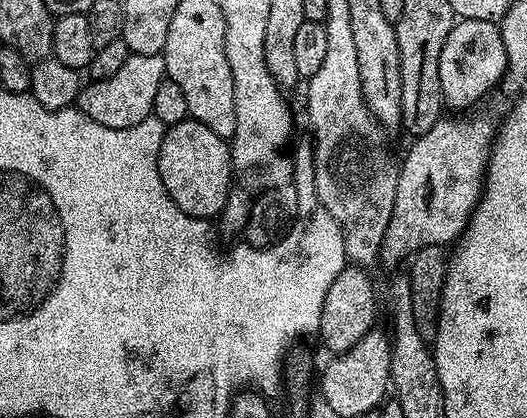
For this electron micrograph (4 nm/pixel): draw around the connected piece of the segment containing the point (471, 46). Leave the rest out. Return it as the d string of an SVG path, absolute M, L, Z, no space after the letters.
M481 19L456 20L445 47L441 47L441 91L446 108L463 111L466 105L475 105L483 93L500 84L507 71L507 52L496 22Z

